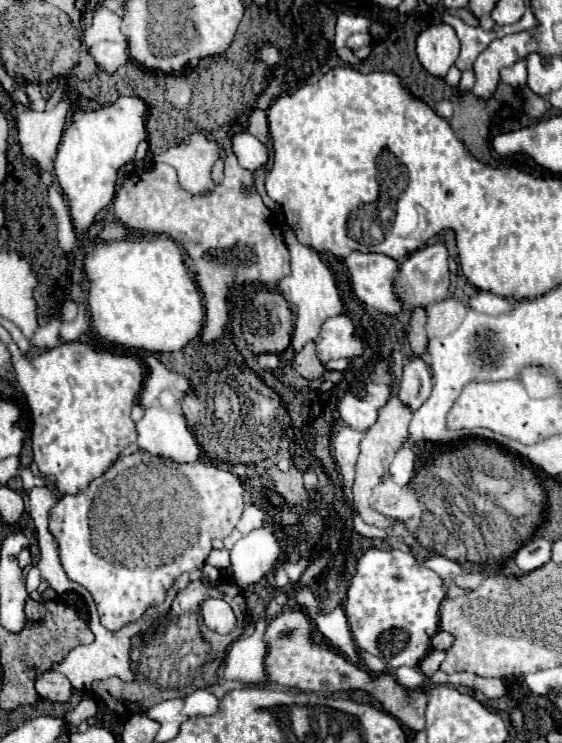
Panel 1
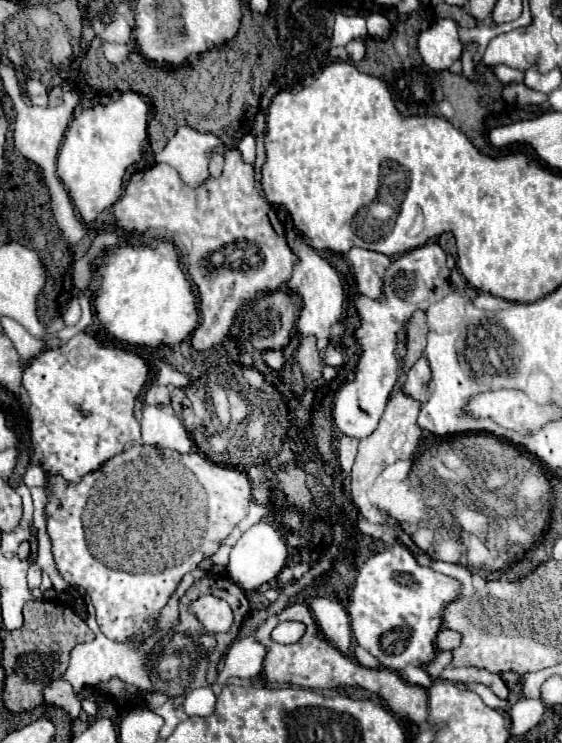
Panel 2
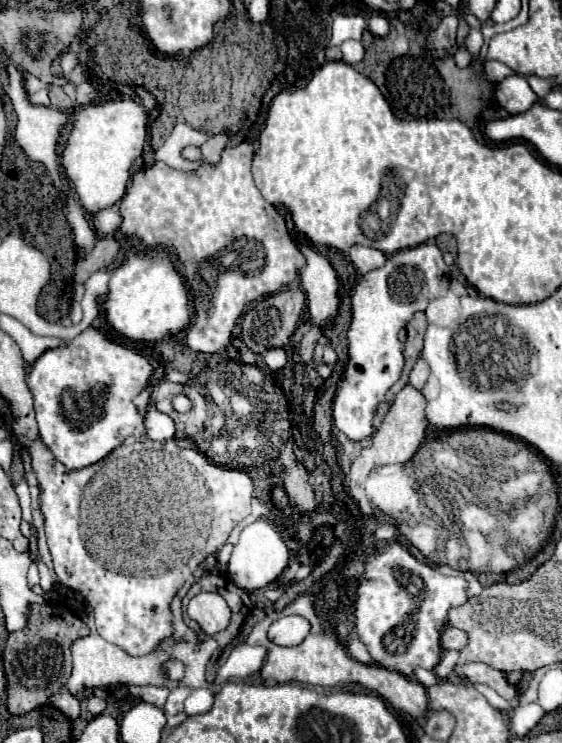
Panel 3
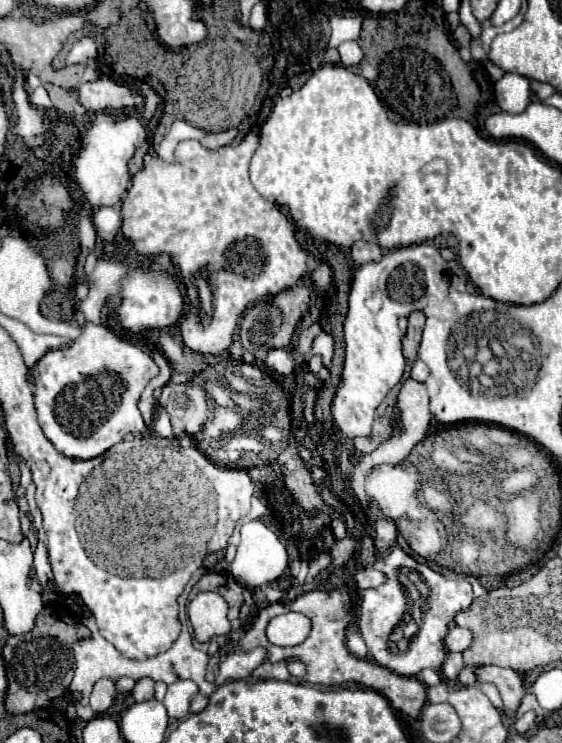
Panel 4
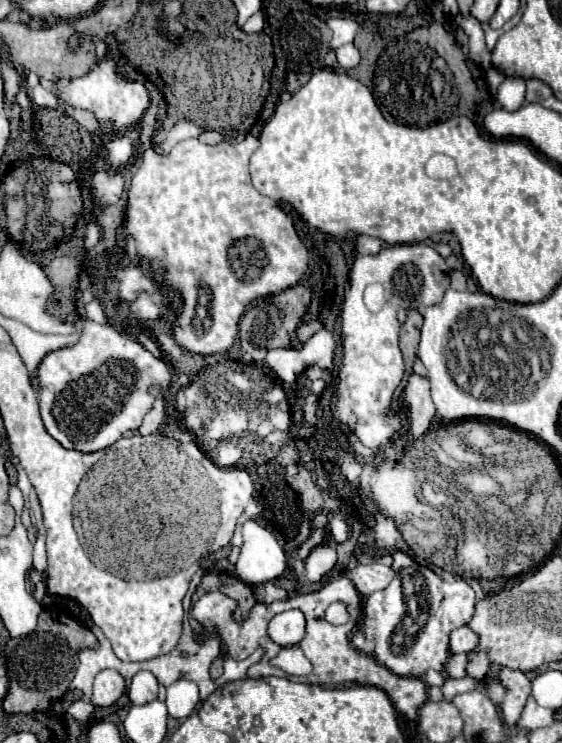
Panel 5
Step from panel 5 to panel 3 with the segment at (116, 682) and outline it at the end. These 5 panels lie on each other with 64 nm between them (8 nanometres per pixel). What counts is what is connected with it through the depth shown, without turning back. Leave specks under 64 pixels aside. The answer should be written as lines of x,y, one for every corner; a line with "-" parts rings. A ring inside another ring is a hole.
100,688
100,690
94,690
94,696
88,698
88,712
90,712
92,716
98,716
98,714
106,708
104,694
108,694
106,688

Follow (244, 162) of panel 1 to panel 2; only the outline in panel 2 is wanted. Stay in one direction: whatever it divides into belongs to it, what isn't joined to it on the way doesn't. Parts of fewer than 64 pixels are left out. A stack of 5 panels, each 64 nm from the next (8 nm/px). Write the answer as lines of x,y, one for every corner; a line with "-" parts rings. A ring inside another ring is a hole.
252,134
242,136
242,138
238,140
236,148
238,148
238,152
242,154
242,160
244,160
244,162
254,164
254,160
256,160
256,140
254,140

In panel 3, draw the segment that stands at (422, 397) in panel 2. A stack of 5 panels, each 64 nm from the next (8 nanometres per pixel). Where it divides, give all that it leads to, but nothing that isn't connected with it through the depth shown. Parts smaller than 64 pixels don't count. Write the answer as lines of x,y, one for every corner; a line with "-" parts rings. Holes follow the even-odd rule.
418,358
418,362
414,364
414,368
412,368
412,372
410,372
408,384
410,384
410,386
414,386
416,390
422,390
422,386
426,384
426,378
428,378
428,374
430,374
430,368
428,368
428,364
426,364
422,358

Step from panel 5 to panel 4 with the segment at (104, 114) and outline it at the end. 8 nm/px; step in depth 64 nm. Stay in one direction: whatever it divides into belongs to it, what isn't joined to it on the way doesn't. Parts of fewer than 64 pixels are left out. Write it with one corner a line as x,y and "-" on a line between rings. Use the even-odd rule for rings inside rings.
100,76
96,82
82,84
76,92
78,102
92,112
100,108
112,108
112,112
124,112
124,108
140,108
144,98
132,88
114,82
108,76

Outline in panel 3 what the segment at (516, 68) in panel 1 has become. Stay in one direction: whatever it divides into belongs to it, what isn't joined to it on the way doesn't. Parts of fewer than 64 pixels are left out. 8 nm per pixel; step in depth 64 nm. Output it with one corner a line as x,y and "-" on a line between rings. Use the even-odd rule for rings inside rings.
485,61
484,68
488,78
494,80
494,82
500,82
500,80
516,74
516,72
512,72
508,66
504,66
504,64
500,64
500,62
497,61

